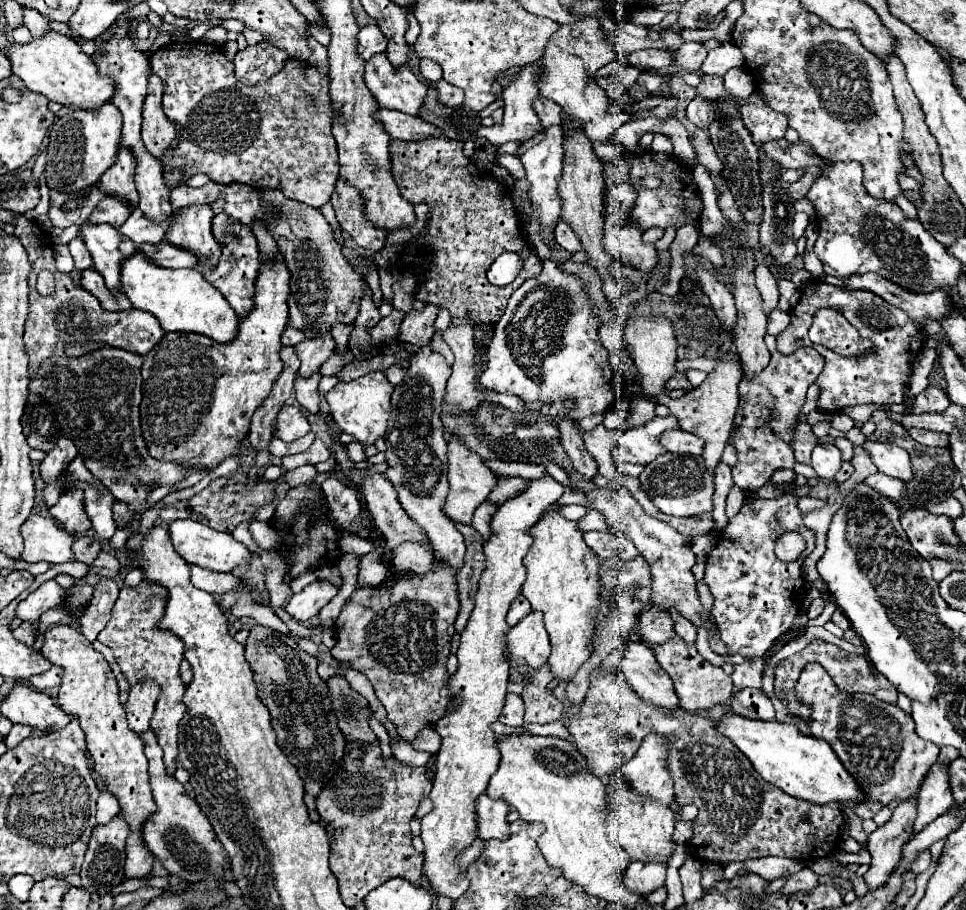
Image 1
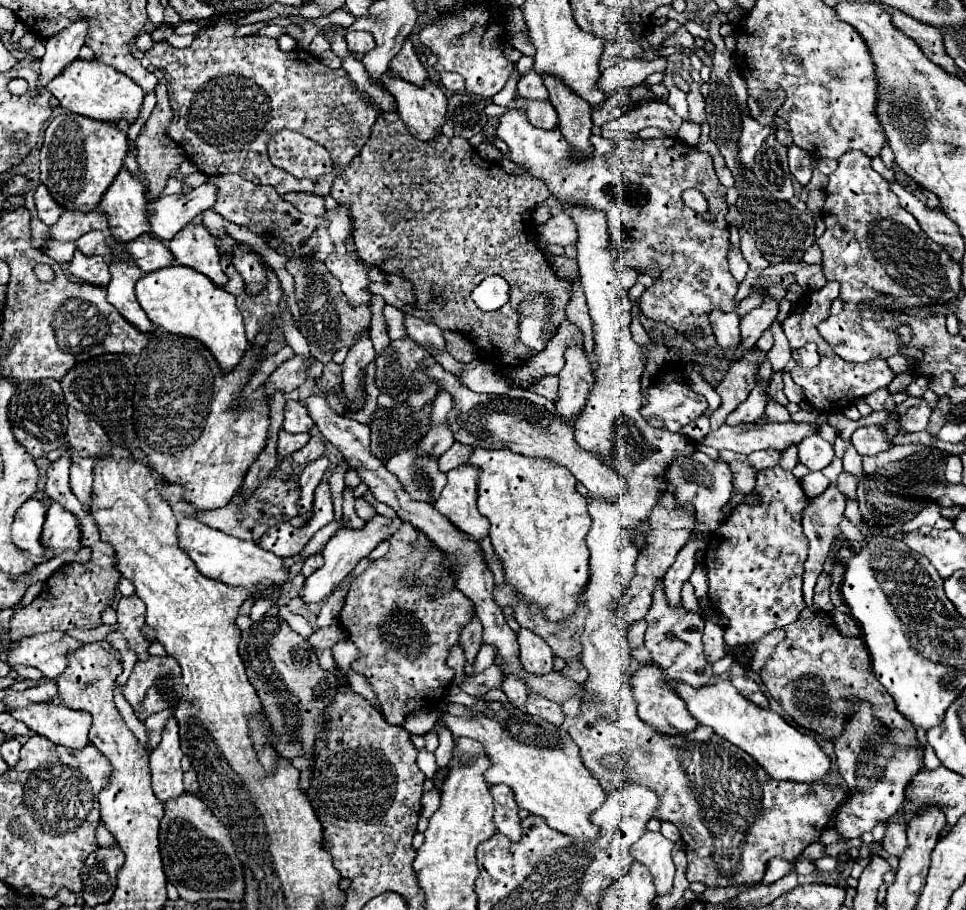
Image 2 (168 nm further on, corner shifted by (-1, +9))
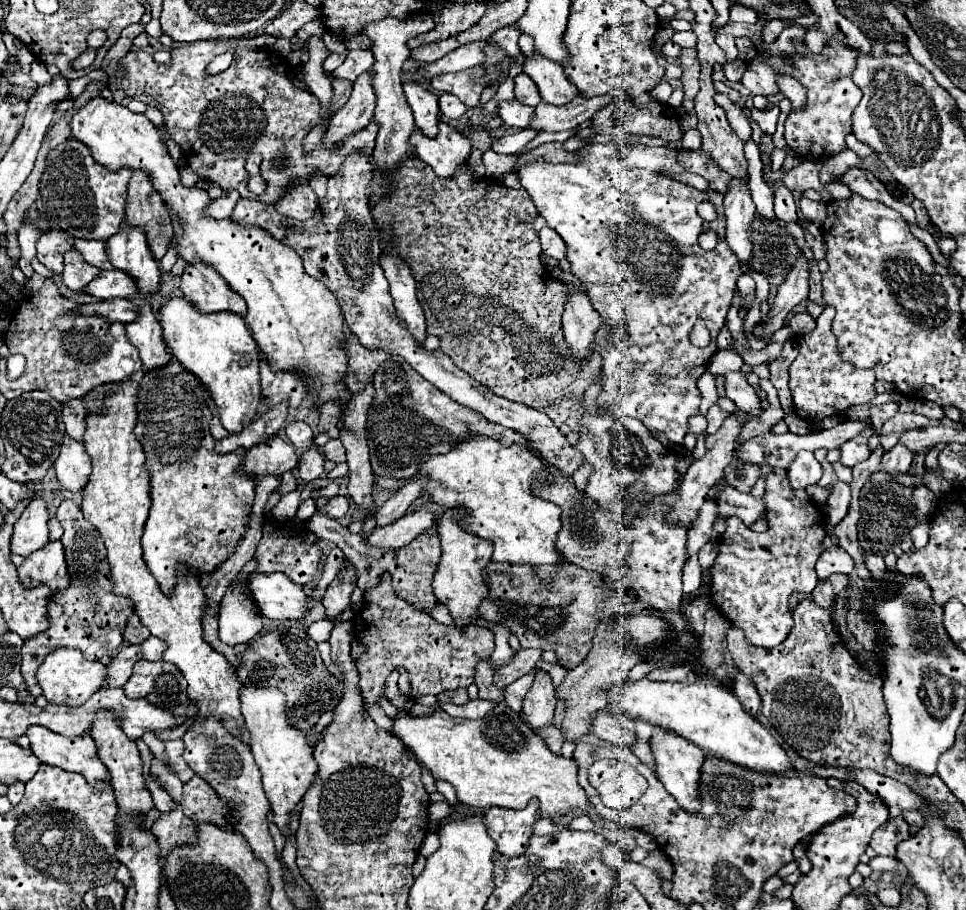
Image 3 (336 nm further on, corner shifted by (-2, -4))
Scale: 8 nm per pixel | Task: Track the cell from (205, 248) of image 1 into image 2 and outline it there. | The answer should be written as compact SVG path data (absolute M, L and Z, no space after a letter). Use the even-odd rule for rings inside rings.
M203 224L185 226L171 240L171 254L175 256L177 264L205 274L215 286L227 284L227 274L221 268L215 238L203 228Z

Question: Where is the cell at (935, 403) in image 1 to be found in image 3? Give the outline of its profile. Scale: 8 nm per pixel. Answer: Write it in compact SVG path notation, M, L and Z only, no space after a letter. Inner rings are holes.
M898 443L896 447L892 447L890 451L884 453L882 457L882 471L884 473L906 473L914 461L916 453L910 451L904 443Z

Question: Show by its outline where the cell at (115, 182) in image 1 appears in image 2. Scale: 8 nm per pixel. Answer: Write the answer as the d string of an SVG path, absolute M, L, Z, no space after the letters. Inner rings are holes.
M125 168L117 174L115 182L111 184L111 188L107 190L107 194L101 200L101 210L107 216L107 224L109 224L109 232L111 238L117 238L117 242L131 242L133 238L141 236L141 234L149 234L149 222L145 222L145 202L147 198L143 198L143 184L139 180L135 180L133 174L129 174Z

